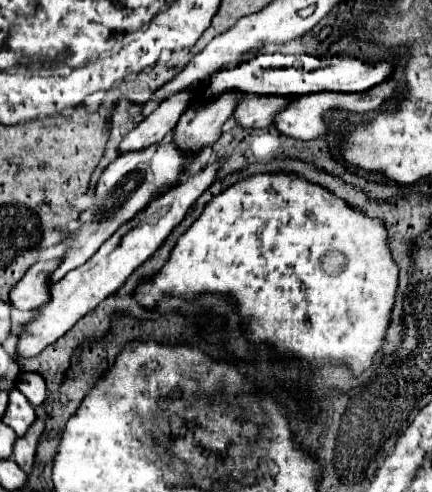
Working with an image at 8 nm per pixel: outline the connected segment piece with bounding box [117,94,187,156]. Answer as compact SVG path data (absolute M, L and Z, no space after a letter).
M175 94L175 98L161 102L157 110L153 110L139 126L135 126L123 138L123 142L117 148L119 156L125 152L139 152L161 142L165 136L171 134L175 122L179 120L179 114L183 114L185 110L187 110L187 94Z

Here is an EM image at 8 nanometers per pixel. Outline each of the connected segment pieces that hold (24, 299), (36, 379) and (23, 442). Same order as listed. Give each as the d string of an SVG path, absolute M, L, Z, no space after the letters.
M59 258L33 264L25 272L25 276L11 288L9 306L17 310L39 308L49 298L49 286L43 286L43 282L47 282L47 274L51 274L51 270L55 270L57 264L59 264Z
M21 370L19 378L17 378L17 382L15 382L15 388L17 388L33 406L43 404L45 394L47 394L45 380L43 380L43 376L37 374L37 372L25 372L25 370Z
M37 418L29 430L25 432L25 436L17 438L13 444L13 460L19 464L19 468L29 474L31 466L33 466L33 458L35 458L35 442L39 440L39 434L43 434L43 420Z

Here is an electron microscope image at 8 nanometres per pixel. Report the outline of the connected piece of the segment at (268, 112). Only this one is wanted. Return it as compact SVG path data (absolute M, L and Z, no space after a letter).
M243 96L235 110L233 120L241 128L267 128L271 118L289 102L289 98L255 98Z

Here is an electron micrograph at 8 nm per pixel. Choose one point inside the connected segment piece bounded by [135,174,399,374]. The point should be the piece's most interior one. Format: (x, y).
(245, 243)

